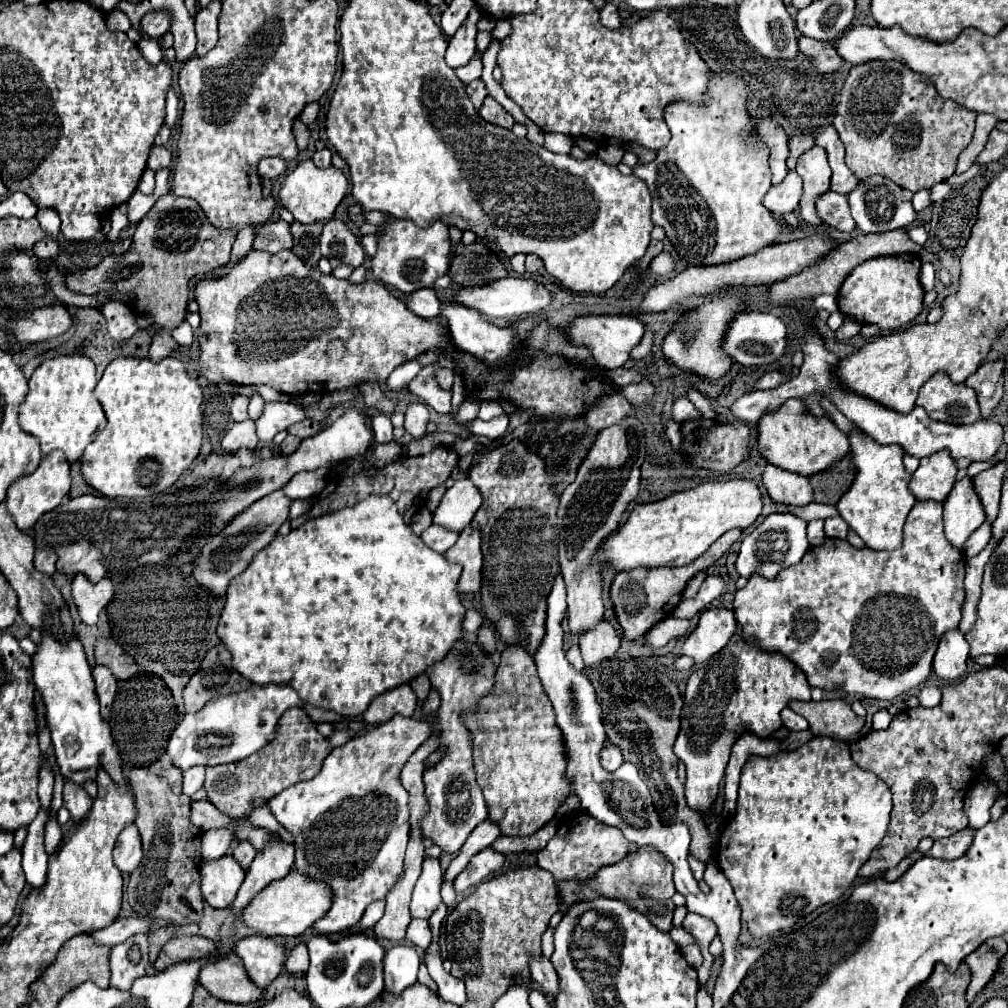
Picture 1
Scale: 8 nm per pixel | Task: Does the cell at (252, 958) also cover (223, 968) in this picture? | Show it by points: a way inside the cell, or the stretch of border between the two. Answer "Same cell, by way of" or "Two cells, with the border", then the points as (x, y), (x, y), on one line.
Two cells, with the border (233, 952), (236, 952), (236, 955), (242, 960), (250, 979), (259, 988), (265, 988)

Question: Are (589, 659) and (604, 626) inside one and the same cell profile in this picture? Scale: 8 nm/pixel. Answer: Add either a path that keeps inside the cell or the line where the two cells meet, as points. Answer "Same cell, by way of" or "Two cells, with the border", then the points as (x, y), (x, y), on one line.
Same cell, by way of (599, 643)

